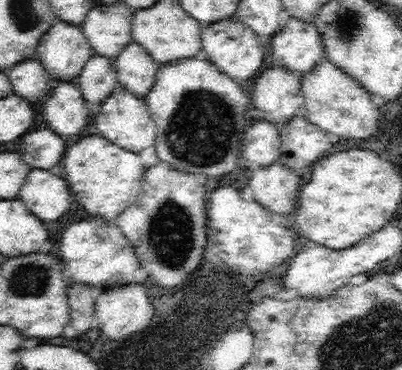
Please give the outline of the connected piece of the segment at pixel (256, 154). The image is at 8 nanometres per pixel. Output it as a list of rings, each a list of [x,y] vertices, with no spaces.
[[[254,115],[250,128],[246,130],[244,141],[241,145],[241,154],[249,160],[251,166],[266,166],[279,160],[281,137],[279,125]]]

